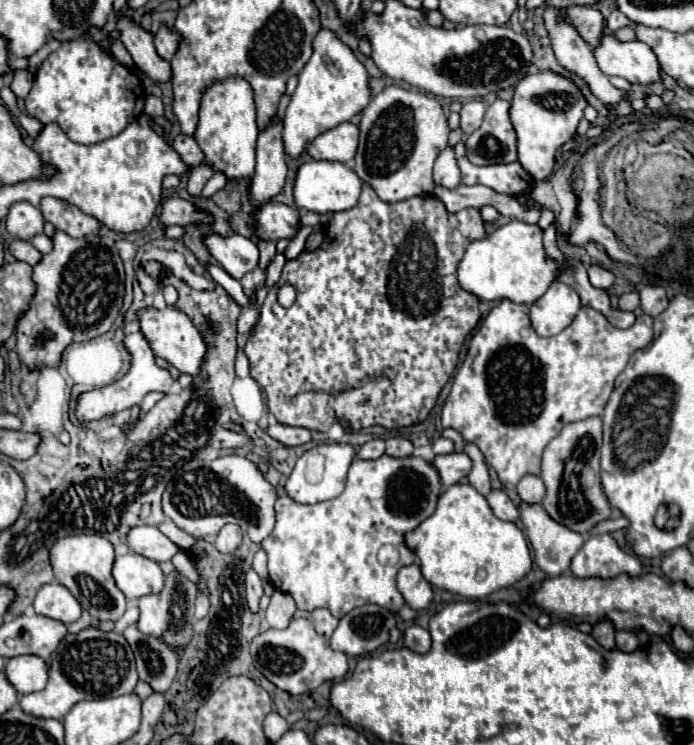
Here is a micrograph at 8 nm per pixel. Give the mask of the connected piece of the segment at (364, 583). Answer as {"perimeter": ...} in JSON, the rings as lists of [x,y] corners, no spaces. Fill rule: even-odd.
{"perimeter":[[[389,455],[375,461],[355,459],[347,473],[345,491],[331,501],[303,505],[289,495],[281,495],[275,503],[275,529],[261,543],[269,555],[271,583],[277,591],[289,593],[297,609],[325,607],[337,619],[369,603],[399,613],[405,599],[397,589],[397,573],[415,561],[403,535],[435,511],[439,495],[437,471],[427,461],[419,457],[393,459]],[[387,543],[395,545],[401,555],[393,567],[377,561],[379,547]]]}

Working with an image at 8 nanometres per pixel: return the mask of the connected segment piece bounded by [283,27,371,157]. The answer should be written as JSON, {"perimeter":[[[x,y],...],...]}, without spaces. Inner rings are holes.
{"perimeter":[[[323,27],[313,39],[313,55],[299,73],[299,85],[291,95],[283,119],[283,143],[287,155],[299,157],[317,135],[345,121],[351,121],[351,117],[363,111],[369,101],[371,87],[365,65],[345,43],[339,41],[339,37],[331,29]]]}

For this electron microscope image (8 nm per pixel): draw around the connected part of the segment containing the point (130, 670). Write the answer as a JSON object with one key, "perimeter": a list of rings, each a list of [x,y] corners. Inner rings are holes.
{"perimeter":[[[83,629],[77,635],[67,635],[51,655],[47,687],[37,693],[23,695],[19,703],[29,715],[63,719],[77,701],[133,693],[137,681],[133,653],[121,635],[113,631],[105,633],[99,629]]]}

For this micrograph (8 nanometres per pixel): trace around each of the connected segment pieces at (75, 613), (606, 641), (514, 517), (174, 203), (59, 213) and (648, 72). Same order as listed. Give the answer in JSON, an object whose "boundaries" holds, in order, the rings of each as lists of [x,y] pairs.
{"boundaries":[[[[47,583],[39,589],[33,601],[33,609],[37,615],[45,615],[67,625],[77,621],[81,615],[81,605],[77,603],[77,599],[57,583]]],[[[601,619],[599,623],[593,625],[591,635],[601,643],[603,647],[615,647],[615,625],[609,619]]],[[[491,491],[487,495],[487,503],[491,505],[493,513],[503,519],[503,521],[509,521],[509,523],[517,523],[519,521],[519,511],[515,509],[515,505],[511,503],[511,499],[503,493],[503,491]]],[[[169,197],[161,205],[159,223],[161,225],[189,225],[189,223],[211,223],[211,217],[203,211],[197,211],[195,205],[181,197]]],[[[45,197],[45,199],[41,199],[39,209],[41,209],[45,221],[53,223],[55,229],[61,229],[73,237],[95,235],[99,231],[99,225],[101,225],[101,223],[97,223],[97,219],[85,215],[83,211],[79,211],[77,207],[65,203],[61,199]]],[[[603,33],[599,45],[593,47],[593,55],[605,75],[619,75],[629,83],[649,85],[661,75],[661,67],[651,47],[637,39],[619,41],[611,33]]]]}

